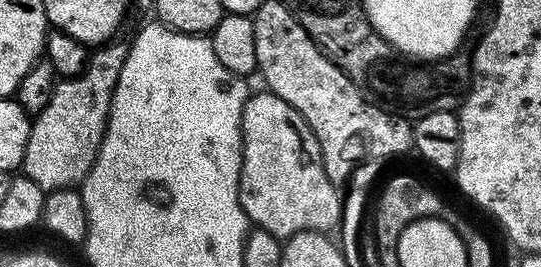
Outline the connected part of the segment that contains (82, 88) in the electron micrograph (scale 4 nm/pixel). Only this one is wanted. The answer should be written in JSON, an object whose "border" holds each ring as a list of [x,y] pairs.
{"border":[[[110,41],[94,46],[89,61],[81,72],[62,78],[57,88],[51,93],[51,101],[47,101],[47,109],[40,111],[32,120],[21,167],[26,177],[35,181],[35,185],[39,185],[47,193],[64,187],[76,188],[84,183],[89,170],[95,165],[101,142],[105,136],[105,126],[109,123],[109,111],[113,108],[115,85],[119,81],[119,73],[127,61],[129,52],[128,42],[117,42]]]}

